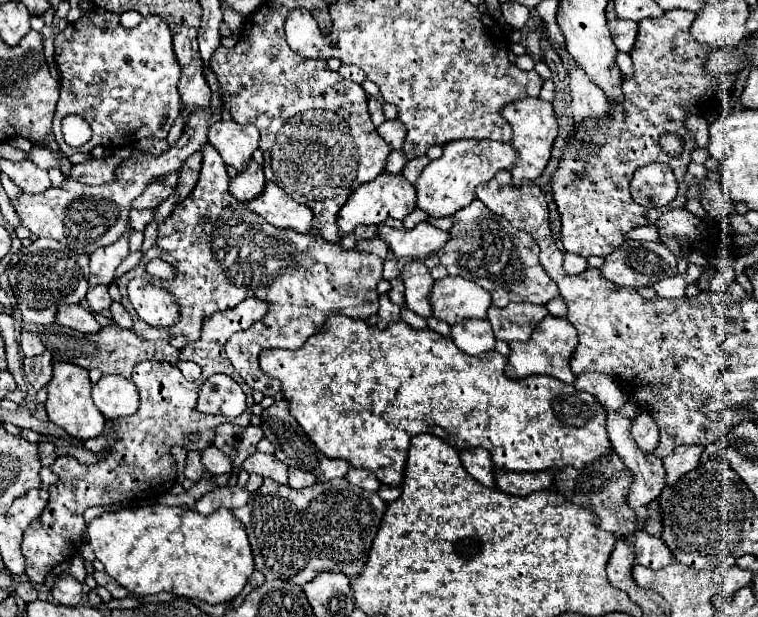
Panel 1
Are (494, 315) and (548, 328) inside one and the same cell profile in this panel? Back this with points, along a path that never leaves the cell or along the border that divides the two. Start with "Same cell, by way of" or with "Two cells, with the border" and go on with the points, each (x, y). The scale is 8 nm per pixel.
Two cells, with the border (509, 344), (530, 341), (535, 325), (550, 314)

